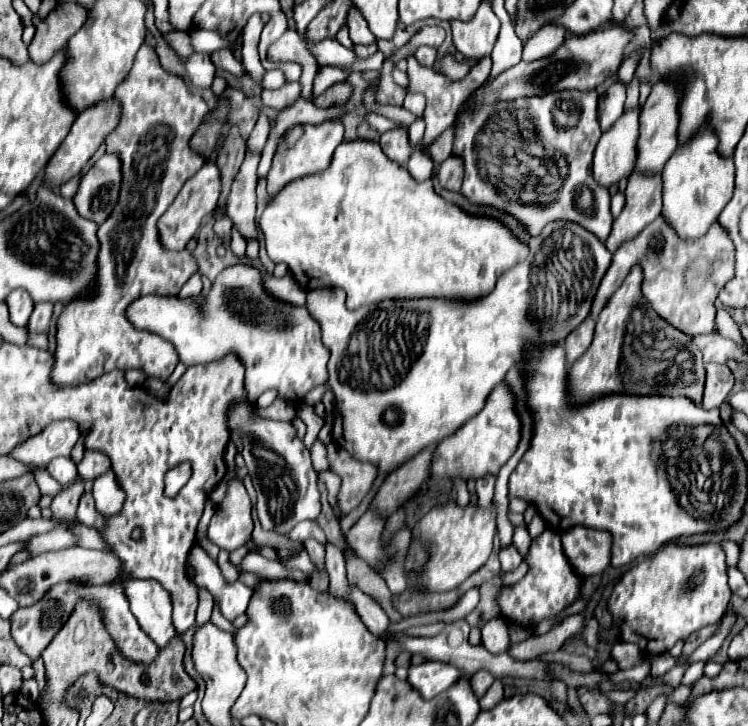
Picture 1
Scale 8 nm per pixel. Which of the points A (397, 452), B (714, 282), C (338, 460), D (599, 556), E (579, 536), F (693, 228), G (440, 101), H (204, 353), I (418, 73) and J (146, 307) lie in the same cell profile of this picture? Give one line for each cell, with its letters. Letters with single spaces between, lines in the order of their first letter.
A
B
C
D E
F
G I
H J

